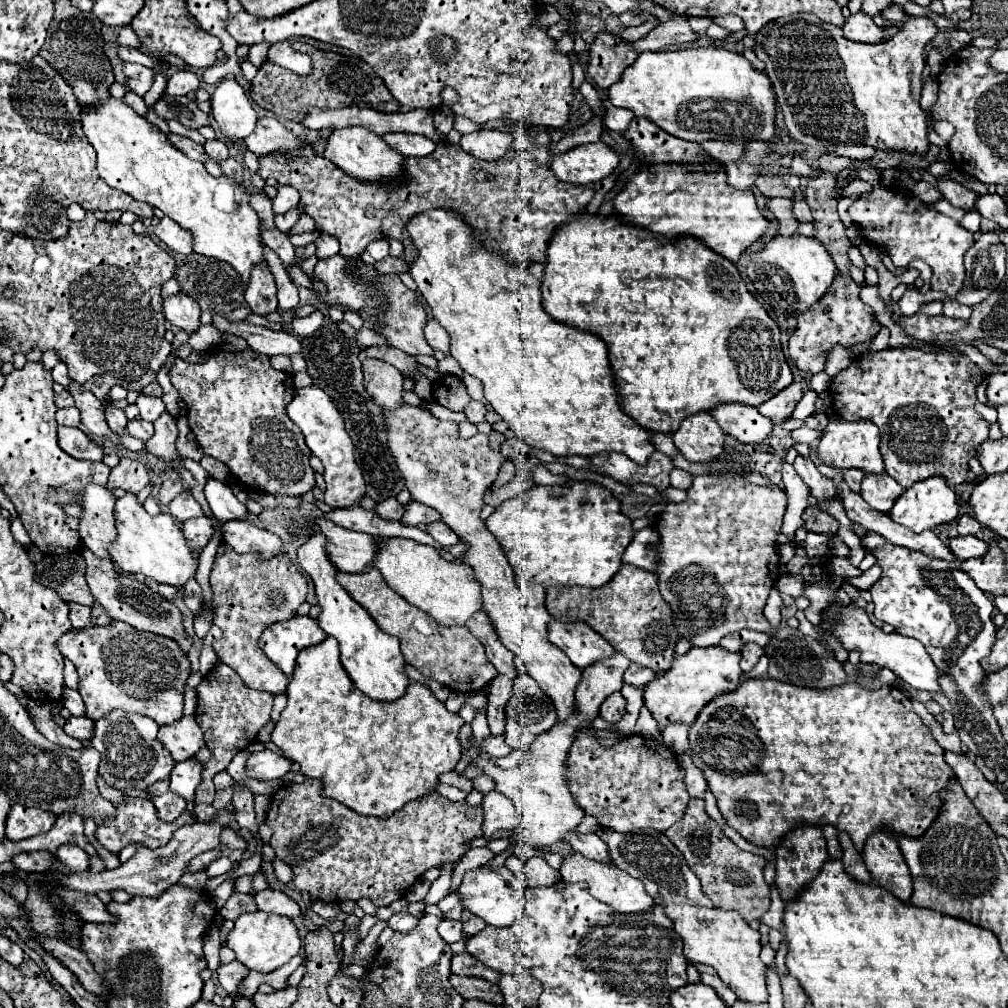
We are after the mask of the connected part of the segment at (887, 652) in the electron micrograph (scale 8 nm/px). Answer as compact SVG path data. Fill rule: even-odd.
M842 607L840 615L838 615L840 623L836 621L822 621L824 627L832 629L834 635L842 641L842 645L846 649L860 649L860 659L864 663L876 663L880 667L890 667L904 683L912 685L914 689L924 689L928 693L940 693L944 695L942 687L940 687L940 677L944 675L932 661L932 657L926 653L924 645L920 641L916 641L914 637L906 637L900 633L884 633L880 627L876 627L864 609L860 607Z

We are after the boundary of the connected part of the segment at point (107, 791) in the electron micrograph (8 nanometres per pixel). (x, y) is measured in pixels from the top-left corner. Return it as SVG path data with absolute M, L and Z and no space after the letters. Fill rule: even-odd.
M98 775L97 785L102 789L102 797L106 797L108 801L114 801L114 803L118 801L118 803L122 803L122 801L128 797L126 793L122 793L122 791L118 791L118 789L110 789L110 787L106 787L100 775Z

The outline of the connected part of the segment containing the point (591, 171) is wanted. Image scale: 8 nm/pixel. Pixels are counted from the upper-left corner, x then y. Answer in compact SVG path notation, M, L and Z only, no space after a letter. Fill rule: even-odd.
M596 141L552 155L550 169L560 181L568 181L574 185L590 185L608 177L616 165L618 155L606 143Z

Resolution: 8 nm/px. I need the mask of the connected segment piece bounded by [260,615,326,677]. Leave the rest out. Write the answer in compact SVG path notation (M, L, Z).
M294 615L288 621L270 625L270 629L262 635L260 649L286 677L292 677L300 649L316 645L324 639L326 633L320 629L318 619L312 619L310 615Z

